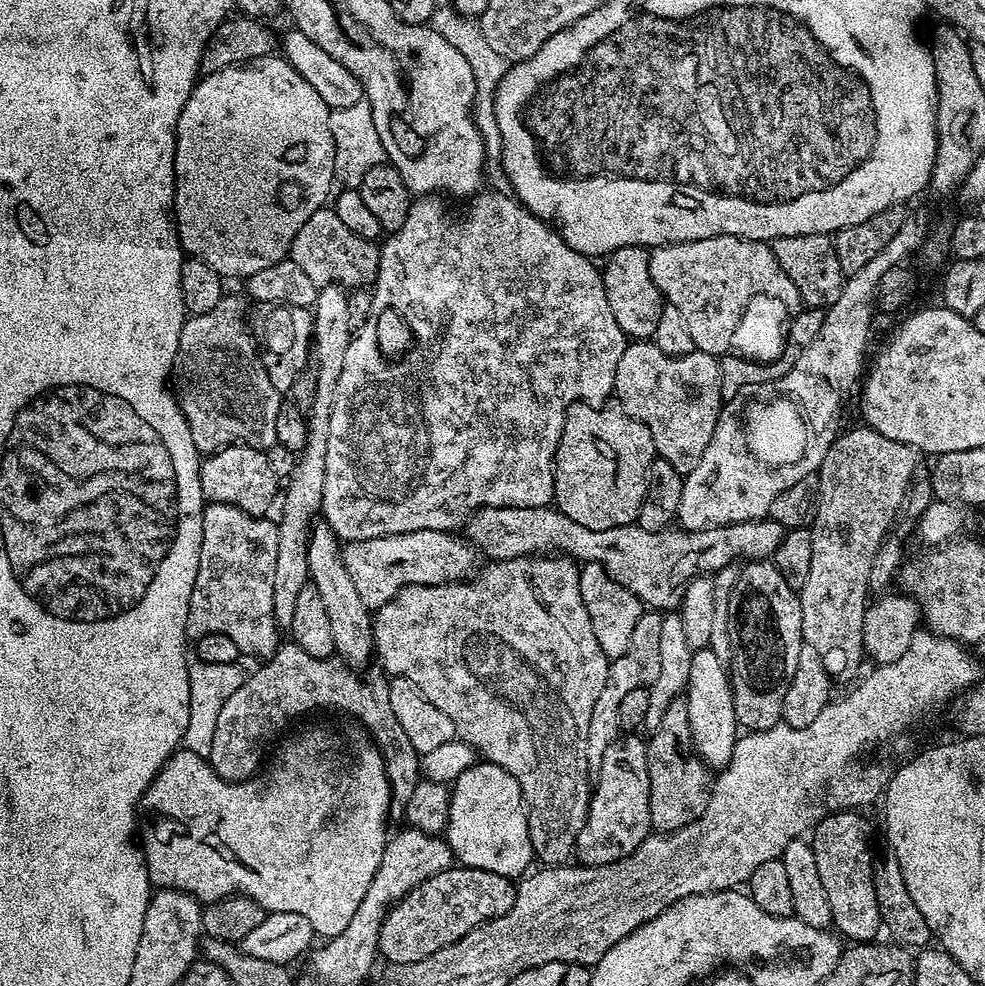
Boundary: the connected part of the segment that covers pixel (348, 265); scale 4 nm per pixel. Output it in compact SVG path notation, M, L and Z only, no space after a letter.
M335 207L319 208L306 222L302 222L302 230L292 240L290 259L298 262L302 270L317 286L338 284L345 290L355 290L371 285L376 279L376 271L380 265L380 248L377 241L358 238L338 222Z

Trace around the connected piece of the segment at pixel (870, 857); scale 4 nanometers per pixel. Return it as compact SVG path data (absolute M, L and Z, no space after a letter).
M832 810L825 815L824 819L815 825L814 831L810 836L810 843L814 850L814 860L818 862L818 874L822 877L822 886L826 886L826 898L830 898L830 914L835 931L841 937L847 938L852 942L872 942L877 939L876 935L881 935L882 925L880 922L880 911L878 910L878 898L874 895L874 851L872 852L872 828L868 825L868 820L864 817L865 813L860 810Z

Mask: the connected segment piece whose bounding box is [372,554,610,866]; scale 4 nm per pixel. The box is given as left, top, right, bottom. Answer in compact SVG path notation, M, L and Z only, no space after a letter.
M537 554L497 560L485 565L484 569L479 569L480 576L478 572L467 582L431 586L409 584L394 598L390 598L390 602L375 609L372 618L374 656L377 661L380 659L379 667L389 677L401 676L414 682L416 689L430 702L434 702L434 706L438 706L438 710L442 710L442 714L446 714L450 722L454 722L457 737L475 748L487 763L502 766L502 770L514 774L528 809L528 829L535 859L544 866L564 866L573 859L576 839L578 834L582 834L582 826L586 826L588 804L592 801L588 767L590 714L594 710L594 702L598 702L598 694L602 694L602 686L606 686L610 661L602 646L598 646L598 638L594 638L594 626L590 626L590 614L586 614L586 606L582 602L580 568L577 561L559 554Z

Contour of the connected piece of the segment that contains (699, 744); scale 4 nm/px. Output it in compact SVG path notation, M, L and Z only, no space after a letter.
M710 647L697 648L690 658L690 678L686 689L686 699L690 710L690 734L692 745L701 760L712 770L727 768L734 754L738 739L738 725L732 696L732 678L729 665L714 654Z

